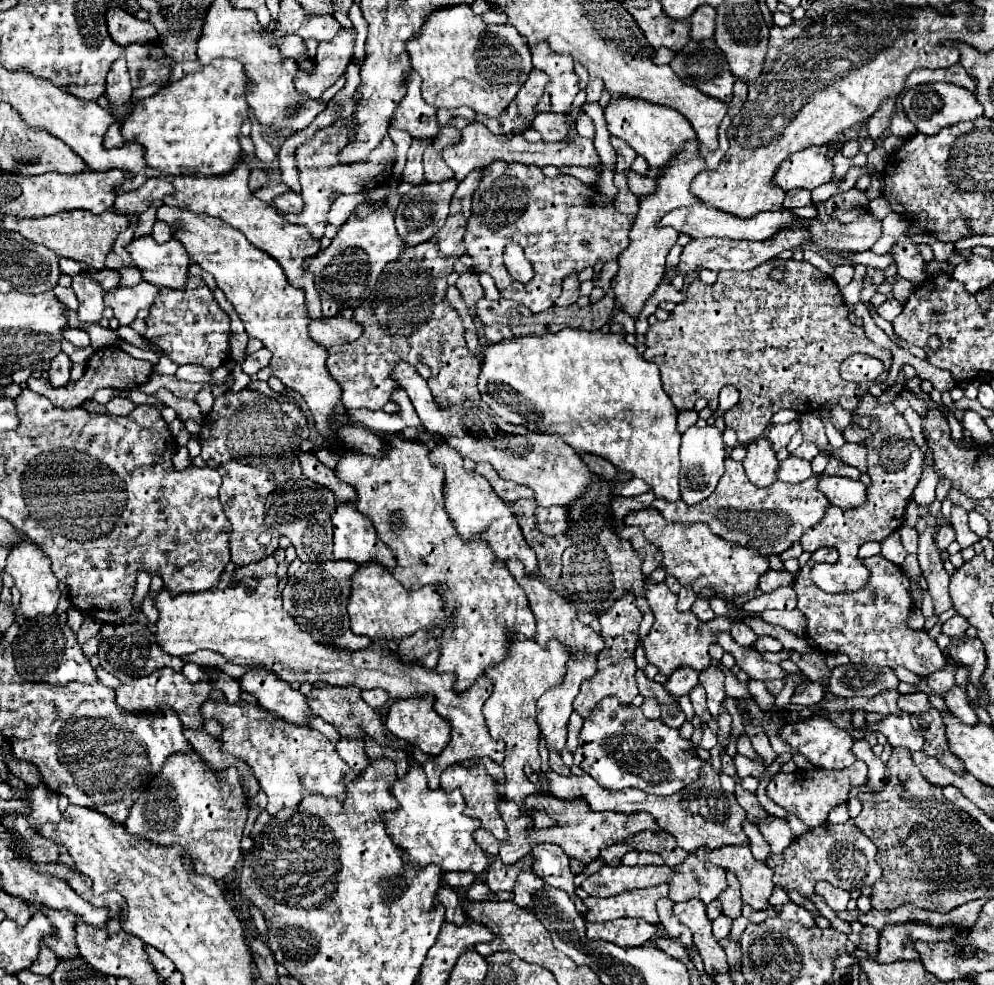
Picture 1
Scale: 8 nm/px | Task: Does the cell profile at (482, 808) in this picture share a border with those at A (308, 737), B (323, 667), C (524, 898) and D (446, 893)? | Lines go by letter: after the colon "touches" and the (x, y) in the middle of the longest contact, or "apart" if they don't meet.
A: apart
B: touches (445, 769)
C: apart
D: apart

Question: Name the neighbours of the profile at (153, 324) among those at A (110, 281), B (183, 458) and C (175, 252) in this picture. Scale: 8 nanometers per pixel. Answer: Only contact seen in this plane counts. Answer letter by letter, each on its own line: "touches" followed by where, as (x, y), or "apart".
A: apart
B: apart
C: touches (175, 288)

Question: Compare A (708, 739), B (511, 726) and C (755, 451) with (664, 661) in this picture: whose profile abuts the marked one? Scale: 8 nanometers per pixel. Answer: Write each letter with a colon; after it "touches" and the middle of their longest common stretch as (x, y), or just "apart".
A: apart
B: apart
C: apart

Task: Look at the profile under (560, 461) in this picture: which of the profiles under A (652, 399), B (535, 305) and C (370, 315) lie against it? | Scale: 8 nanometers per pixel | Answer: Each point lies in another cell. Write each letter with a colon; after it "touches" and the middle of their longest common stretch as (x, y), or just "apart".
A: touches (527, 427)
B: apart
C: touches (449, 404)

